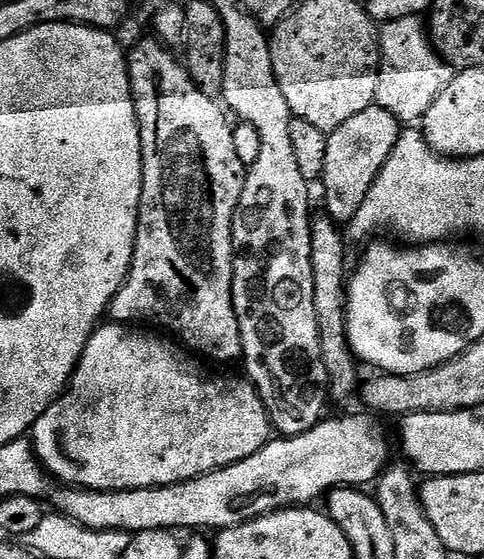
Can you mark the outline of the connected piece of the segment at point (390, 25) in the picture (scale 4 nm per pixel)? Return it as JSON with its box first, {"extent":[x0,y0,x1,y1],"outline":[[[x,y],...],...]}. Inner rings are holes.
{"extent":[375,18,454,124],"outline":[[[407,18],[383,23],[380,36],[380,75],[375,105],[390,112],[401,123],[412,124],[438,100],[442,88],[450,84],[454,73],[451,66],[437,54],[432,39],[420,18]]]}

